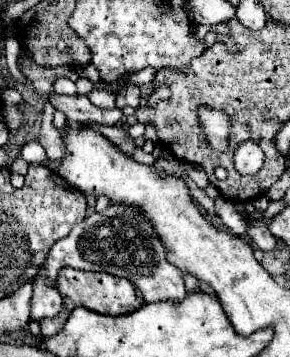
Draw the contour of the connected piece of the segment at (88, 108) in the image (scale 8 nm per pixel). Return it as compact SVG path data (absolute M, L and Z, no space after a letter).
M49 95L49 103L53 109L65 113L71 125L81 123L101 123L101 125L117 125L123 117L121 109L99 109L85 95Z

